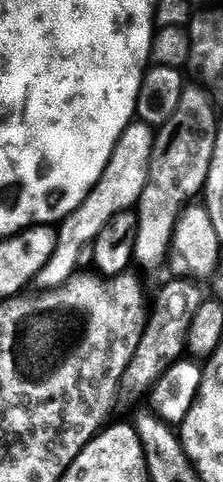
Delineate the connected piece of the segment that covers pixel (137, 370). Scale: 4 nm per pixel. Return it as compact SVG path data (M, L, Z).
M191 277L188 278L176 278L173 282L166 283L157 292L156 303L150 306L148 321L145 322L142 332L142 340L138 340L137 350L140 354L134 352L128 371L124 373L124 382L127 385L130 384L134 390L145 389L144 391L147 391L163 373L164 367L185 353L188 345L188 330L202 303L201 283Z

